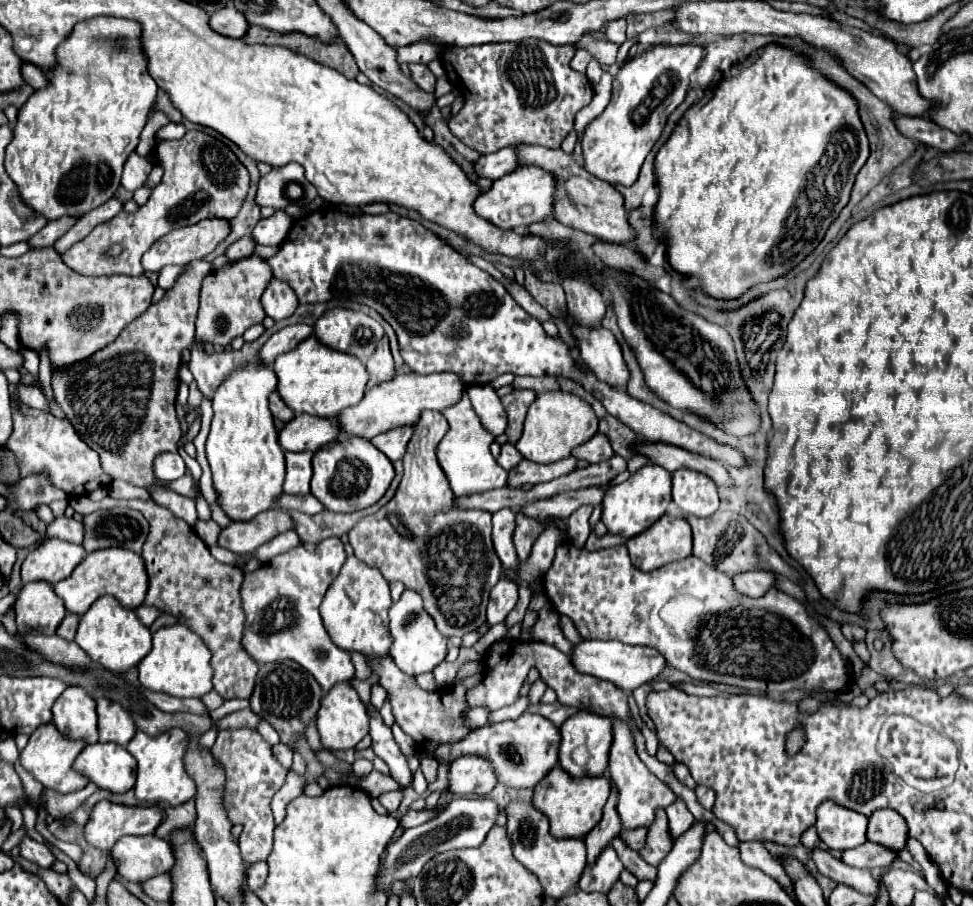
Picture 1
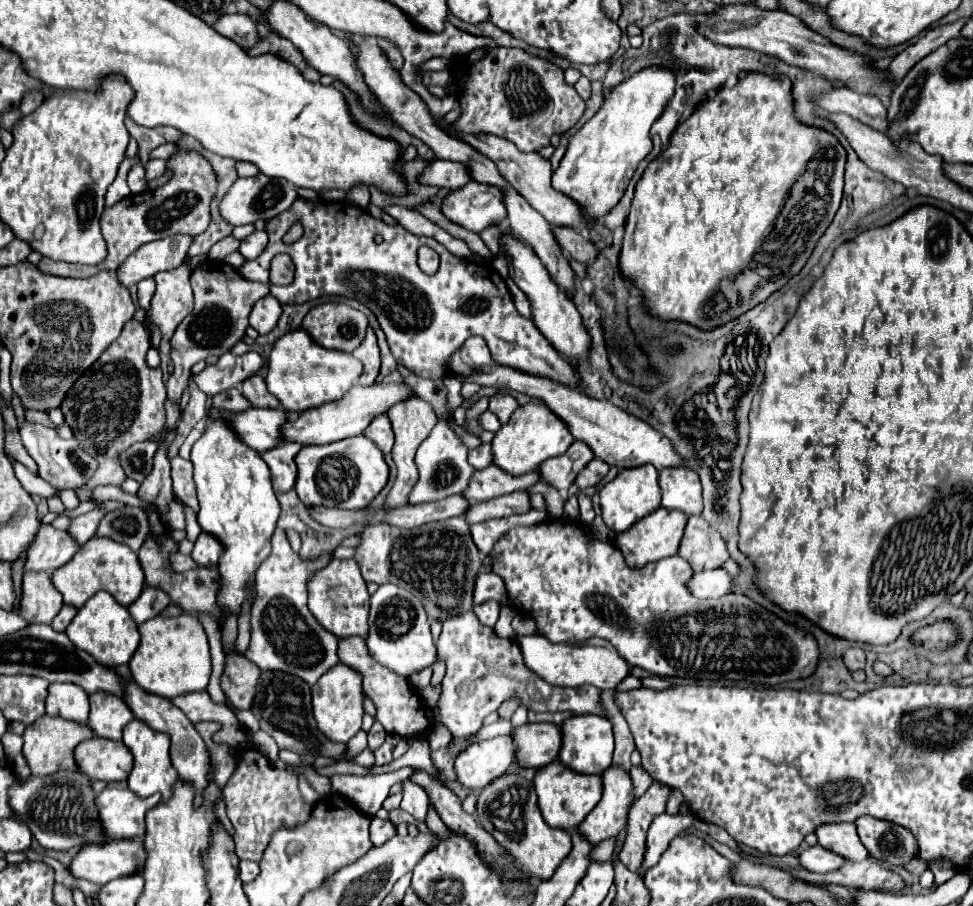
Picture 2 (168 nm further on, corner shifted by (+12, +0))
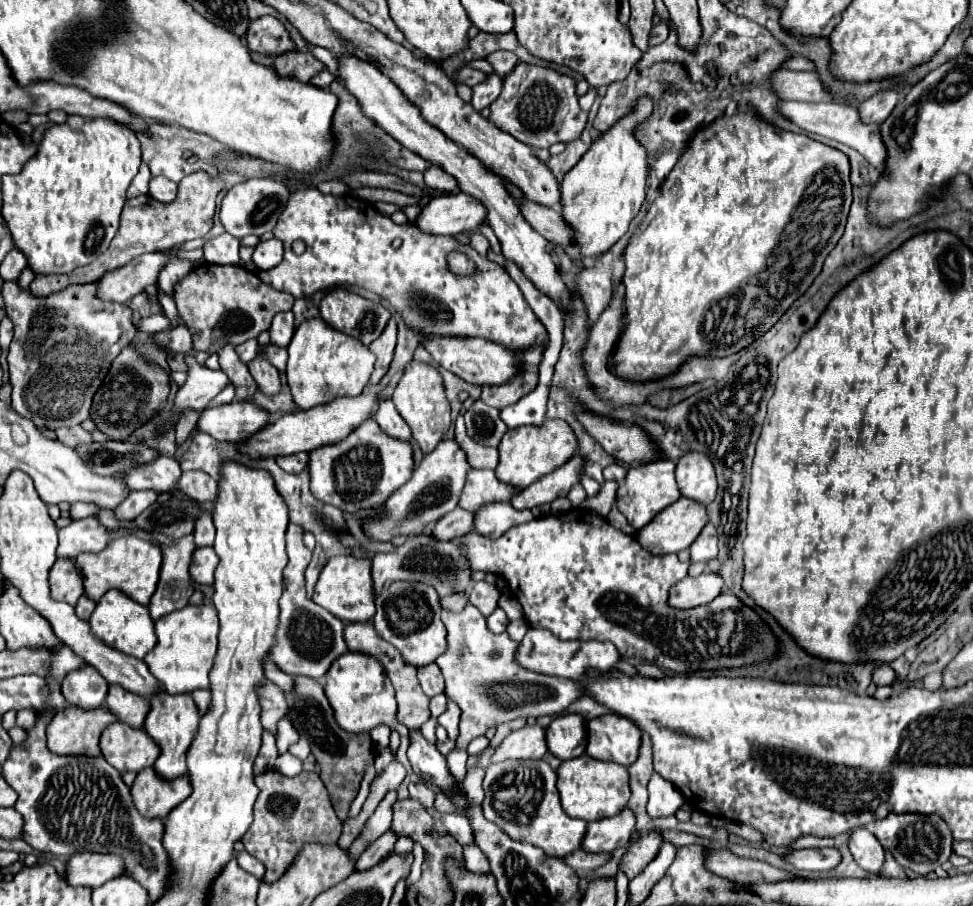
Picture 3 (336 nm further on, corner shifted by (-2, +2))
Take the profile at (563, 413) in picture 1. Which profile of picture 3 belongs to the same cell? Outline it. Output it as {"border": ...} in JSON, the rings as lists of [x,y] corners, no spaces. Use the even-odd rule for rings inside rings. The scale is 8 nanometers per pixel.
{"border":[[[546,418],[542,426],[518,426],[508,430],[498,446],[500,462],[496,466],[496,476],[500,476],[500,480],[504,482],[510,482],[512,486],[526,488],[544,474],[568,462],[576,454],[576,450],[578,450],[576,434],[564,420]]]}

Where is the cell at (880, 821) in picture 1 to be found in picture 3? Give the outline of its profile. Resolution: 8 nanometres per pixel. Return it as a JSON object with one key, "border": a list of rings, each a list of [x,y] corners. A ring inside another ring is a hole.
{"border":[[[888,814],[874,822],[874,836],[902,868],[922,876],[934,872],[952,854],[952,832],[936,814]]]}

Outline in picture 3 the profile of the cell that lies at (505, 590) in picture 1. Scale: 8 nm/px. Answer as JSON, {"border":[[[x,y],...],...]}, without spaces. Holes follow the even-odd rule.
{"border":[[[496,608],[496,610],[488,616],[488,628],[490,628],[492,632],[500,634],[500,632],[506,630],[506,626],[508,626],[508,618],[506,618],[504,610],[502,610],[502,608]]]}

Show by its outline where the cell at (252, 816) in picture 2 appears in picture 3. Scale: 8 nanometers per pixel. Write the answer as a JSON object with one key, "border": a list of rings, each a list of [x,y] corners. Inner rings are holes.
{"border":[[[266,770],[254,782],[260,788],[260,794],[254,804],[254,822],[242,836],[242,842],[246,852],[256,856],[266,866],[264,882],[276,882],[304,842],[334,844],[340,838],[342,822],[338,820],[328,792],[316,772],[302,772],[294,778],[288,778],[276,770]]]}

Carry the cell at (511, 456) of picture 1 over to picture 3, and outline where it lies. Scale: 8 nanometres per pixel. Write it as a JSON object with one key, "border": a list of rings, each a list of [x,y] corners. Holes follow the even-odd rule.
{"border":[[[458,418],[456,422],[456,442],[466,450],[468,460],[472,462],[474,468],[496,468],[498,464],[498,450],[490,448],[490,446],[480,446],[476,444],[464,430],[464,422],[462,418]]]}

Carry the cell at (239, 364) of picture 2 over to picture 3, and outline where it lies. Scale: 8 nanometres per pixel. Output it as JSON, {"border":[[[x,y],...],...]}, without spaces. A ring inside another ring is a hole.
{"border":[[[186,356],[186,362],[190,370],[188,370],[188,380],[176,394],[176,406],[174,406],[174,418],[172,418],[174,424],[182,410],[186,408],[192,408],[196,412],[204,410],[204,406],[230,384],[228,376],[222,370],[210,370],[210,368],[198,366],[192,356]]]}

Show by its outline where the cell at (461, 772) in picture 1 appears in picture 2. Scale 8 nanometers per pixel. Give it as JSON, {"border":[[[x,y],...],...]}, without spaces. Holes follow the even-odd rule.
{"border":[[[512,734],[472,744],[456,758],[456,780],[470,792],[480,792],[488,782],[502,776],[516,760]]]}

